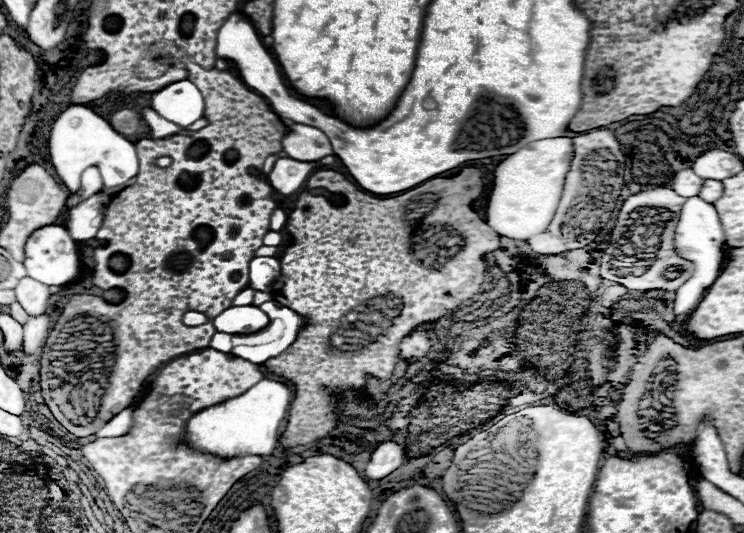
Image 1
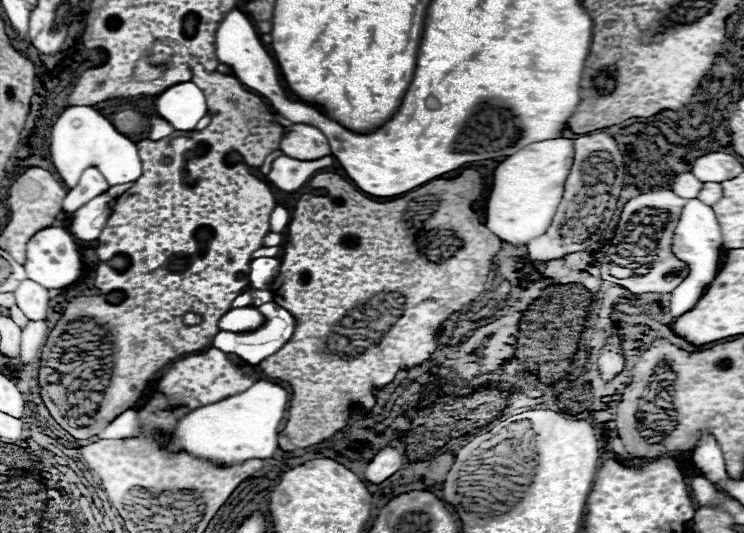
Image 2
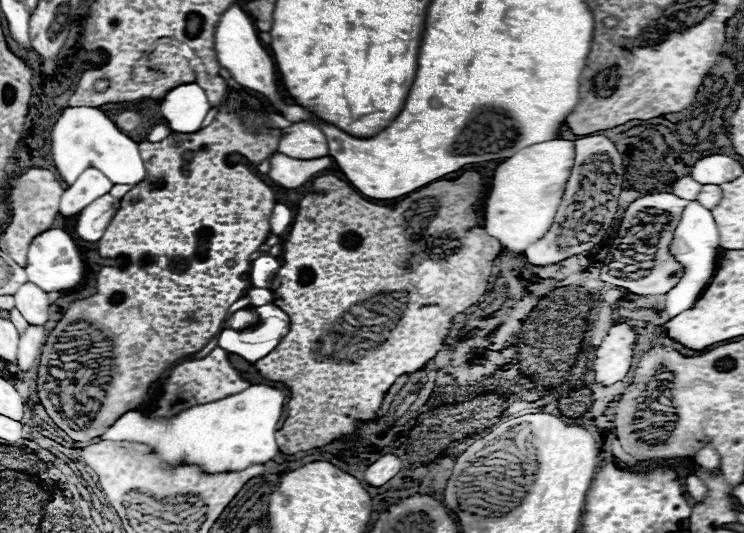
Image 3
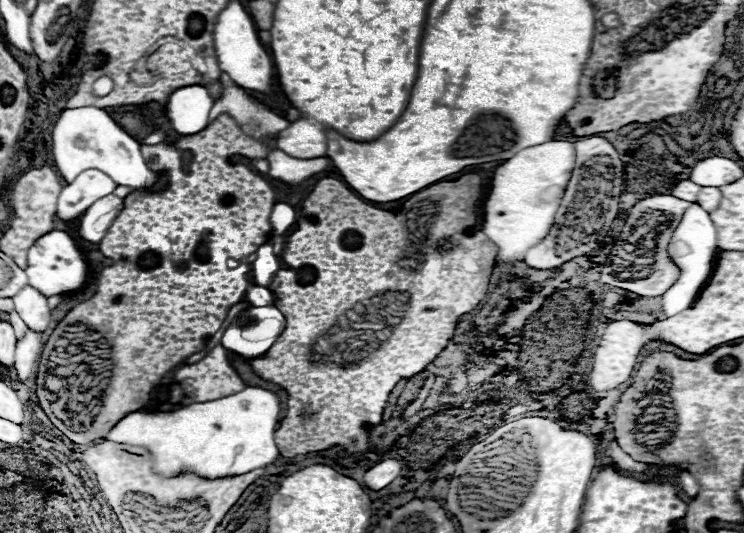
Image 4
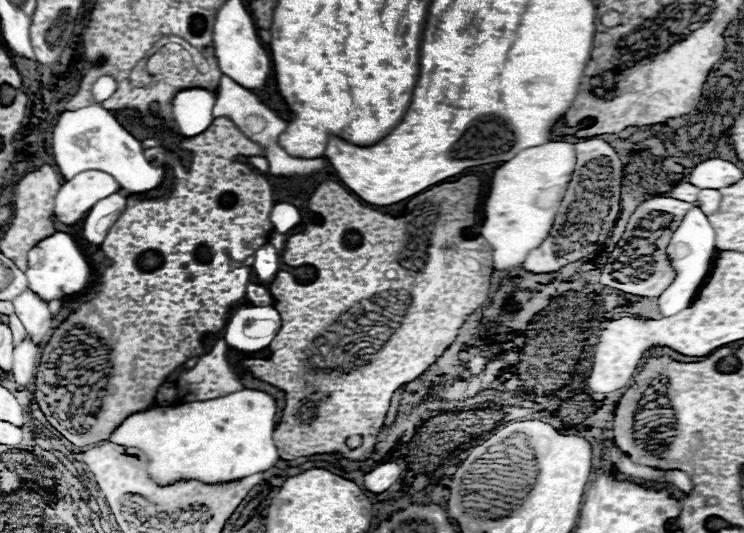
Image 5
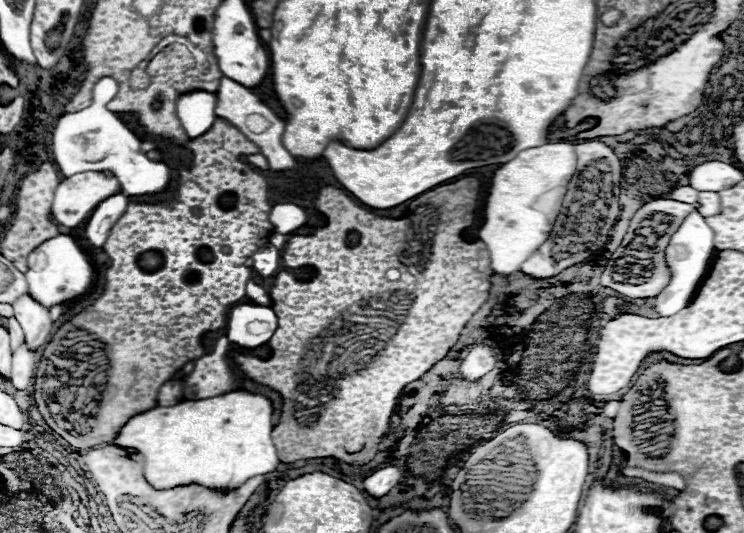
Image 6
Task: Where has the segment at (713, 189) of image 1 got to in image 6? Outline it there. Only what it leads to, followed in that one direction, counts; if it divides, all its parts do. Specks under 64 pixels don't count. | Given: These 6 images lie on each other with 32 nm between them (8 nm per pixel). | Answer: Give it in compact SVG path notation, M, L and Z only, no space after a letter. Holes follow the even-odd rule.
M700 192L696 210L698 210L704 218L716 216L716 214L720 212L720 194L718 194L718 192Z

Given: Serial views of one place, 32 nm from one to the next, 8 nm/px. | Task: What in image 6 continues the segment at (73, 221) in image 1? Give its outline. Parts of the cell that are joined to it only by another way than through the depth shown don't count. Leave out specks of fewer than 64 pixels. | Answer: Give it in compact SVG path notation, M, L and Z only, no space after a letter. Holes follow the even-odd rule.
M114 194L108 200L102 200L102 204L98 204L86 226L86 238L90 240L92 246L96 248L104 246L110 228L126 212L126 208L128 208L128 200L122 194Z

